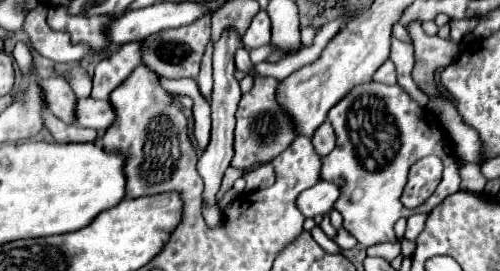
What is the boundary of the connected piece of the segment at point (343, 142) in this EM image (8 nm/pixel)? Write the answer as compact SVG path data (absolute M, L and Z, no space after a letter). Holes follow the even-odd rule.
M379 82L359 84L329 110L327 120L335 128L337 146L327 158L321 158L321 180L335 182L341 188L335 208L343 216L343 226L361 246L369 248L379 242L397 240L393 226L399 218L433 210L441 200L459 190L461 178L457 158L453 156L443 128L439 128L433 116L417 106L399 86L385 86ZM429 154L437 154L443 160L443 178L423 206L407 210L399 200L407 182L407 172L413 162Z

